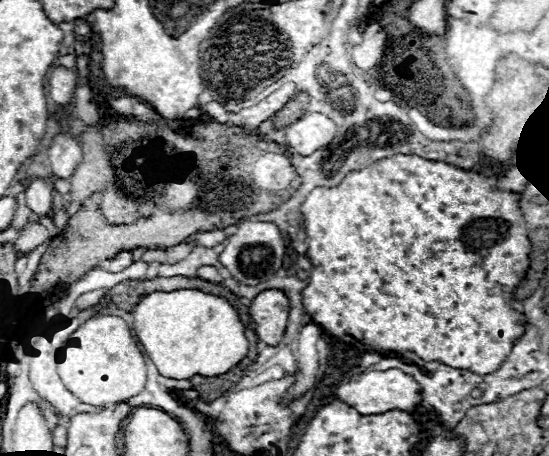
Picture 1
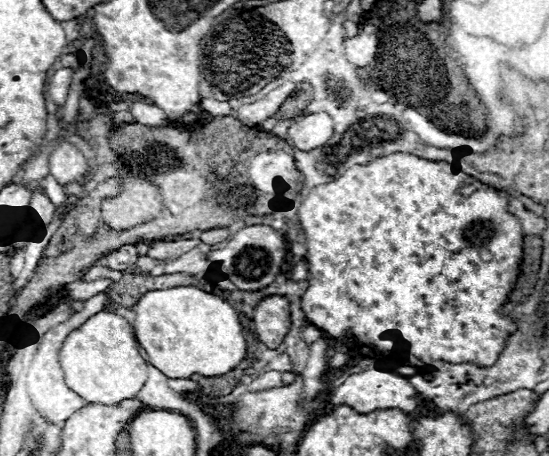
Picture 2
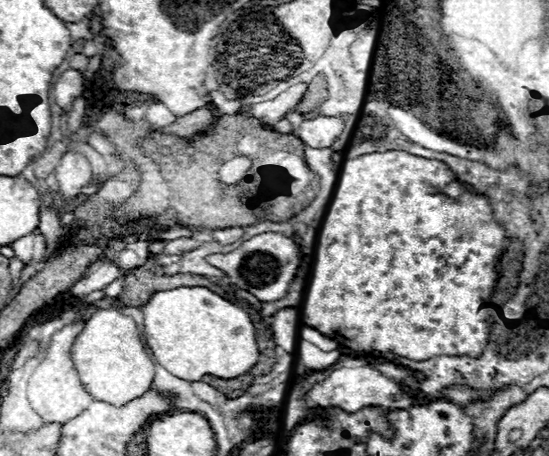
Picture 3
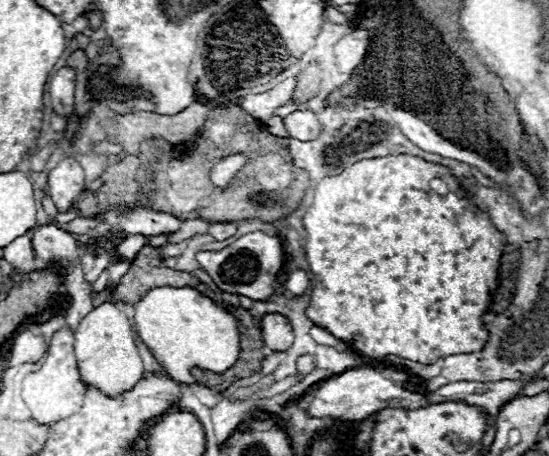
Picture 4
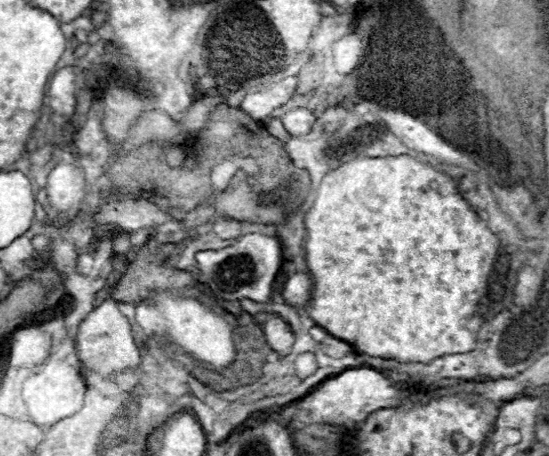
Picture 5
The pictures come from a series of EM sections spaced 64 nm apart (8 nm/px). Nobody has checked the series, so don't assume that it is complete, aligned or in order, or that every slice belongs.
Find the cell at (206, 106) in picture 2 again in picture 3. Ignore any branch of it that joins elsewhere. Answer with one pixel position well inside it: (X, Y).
(226, 107)

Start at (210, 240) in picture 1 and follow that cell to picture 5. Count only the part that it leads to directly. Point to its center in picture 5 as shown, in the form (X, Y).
(227, 228)

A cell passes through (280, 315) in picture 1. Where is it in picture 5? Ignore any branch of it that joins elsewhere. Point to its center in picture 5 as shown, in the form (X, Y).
(280, 337)

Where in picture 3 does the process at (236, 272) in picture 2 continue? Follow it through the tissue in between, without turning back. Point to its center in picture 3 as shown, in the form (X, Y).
(264, 267)

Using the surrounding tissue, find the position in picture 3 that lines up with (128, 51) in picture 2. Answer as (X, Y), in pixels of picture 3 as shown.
(136, 53)

